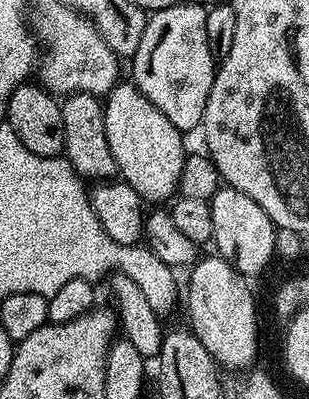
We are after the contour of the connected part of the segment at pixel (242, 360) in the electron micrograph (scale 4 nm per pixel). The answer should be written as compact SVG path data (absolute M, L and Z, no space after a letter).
M221 256L203 258L187 271L190 329L206 344L206 352L221 367L229 366L232 370L251 367L260 346L260 326L256 323L256 302L248 287L249 279Z

